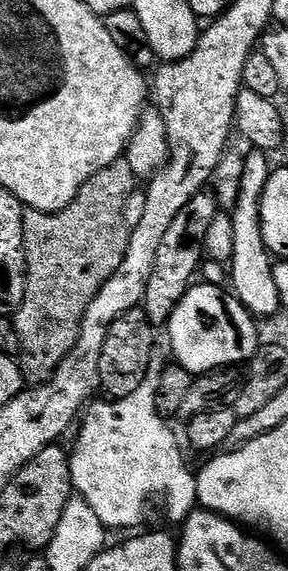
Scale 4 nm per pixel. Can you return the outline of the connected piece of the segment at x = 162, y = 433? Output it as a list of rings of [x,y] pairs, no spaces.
[[[158,334],[154,337],[154,346],[151,351],[150,358],[148,358],[148,370],[145,371],[144,381],[140,384],[139,387],[136,388],[132,392],[132,394],[128,394],[127,398],[122,398],[118,400],[103,400],[104,402],[93,401],[83,413],[81,422],[79,423],[80,432],[78,434],[78,438],[74,444],[74,448],[71,447],[70,450],[70,473],[73,476],[73,484],[75,493],[84,501],[88,502],[90,508],[94,510],[96,516],[100,518],[103,525],[107,527],[107,529],[114,530],[114,528],[120,530],[122,528],[132,528],[134,527],[144,516],[144,510],[146,508],[146,500],[150,496],[162,496],[162,504],[164,506],[164,510],[166,512],[167,518],[176,525],[179,525],[182,520],[182,516],[190,515],[193,511],[197,509],[197,497],[198,491],[196,490],[196,480],[197,477],[195,473],[191,470],[191,472],[186,469],[184,464],[184,456],[182,454],[182,447],[179,435],[178,438],[174,434],[173,430],[167,425],[167,419],[159,415],[156,410],[156,391],[157,387],[160,386],[160,377],[166,366],[170,363],[173,363],[173,355],[174,351],[172,350],[172,342],[171,338],[168,334]]]

